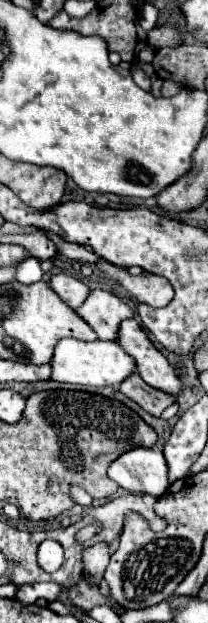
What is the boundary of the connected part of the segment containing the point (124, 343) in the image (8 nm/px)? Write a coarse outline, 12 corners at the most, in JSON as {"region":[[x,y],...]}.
{"region":[[123,320],[115,342],[149,386],[179,394],[173,366],[141,324]]}

